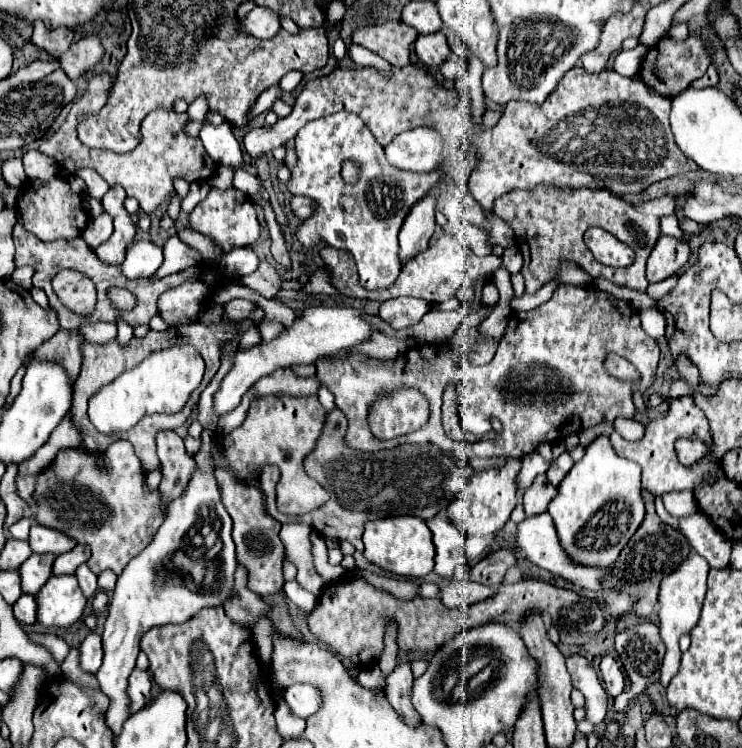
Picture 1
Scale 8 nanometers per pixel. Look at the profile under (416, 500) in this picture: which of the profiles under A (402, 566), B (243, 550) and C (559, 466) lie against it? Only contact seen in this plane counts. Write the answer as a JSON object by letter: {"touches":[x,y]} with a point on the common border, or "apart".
{"A":{"touches":[383,518]},"B":{"touches":[272,515]},"C":"apart"}

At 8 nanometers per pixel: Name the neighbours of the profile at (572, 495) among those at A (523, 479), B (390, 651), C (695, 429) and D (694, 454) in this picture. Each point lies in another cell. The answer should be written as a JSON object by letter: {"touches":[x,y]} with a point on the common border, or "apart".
{"A":"apart","B":"apart","C":{"touches":[629,459]},"D":"apart"}

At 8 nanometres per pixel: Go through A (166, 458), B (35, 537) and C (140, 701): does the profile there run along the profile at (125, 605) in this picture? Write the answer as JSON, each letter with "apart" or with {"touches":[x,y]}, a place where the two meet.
{"A":{"touches":[186,483]},"B":"apart","C":{"touches":[126,691]}}

